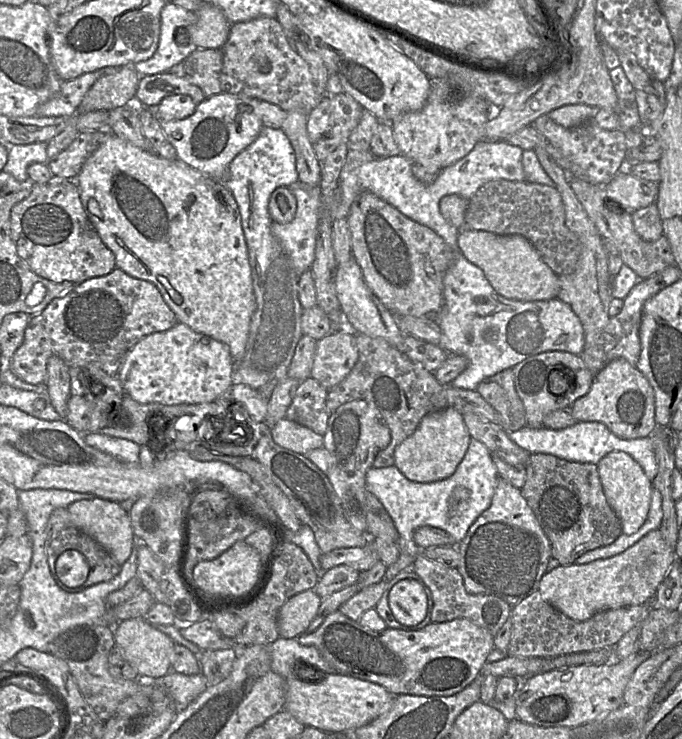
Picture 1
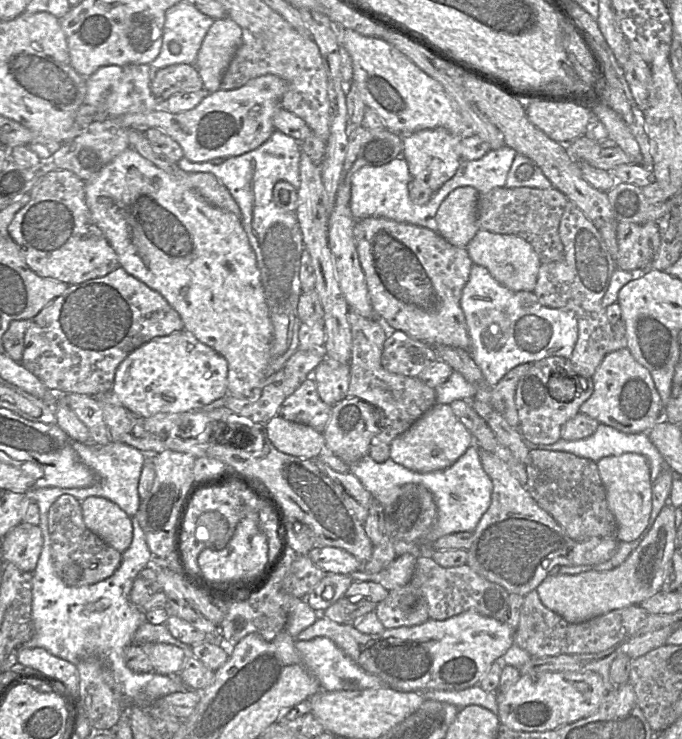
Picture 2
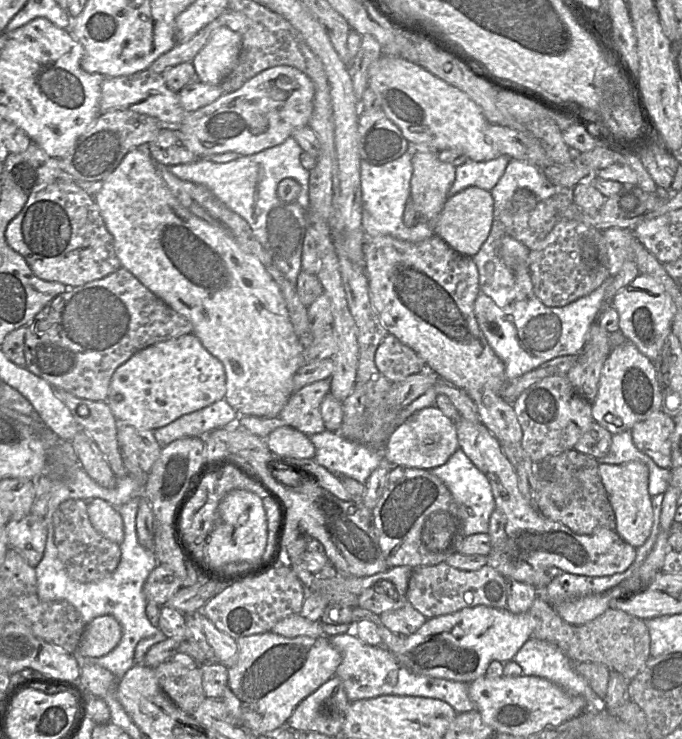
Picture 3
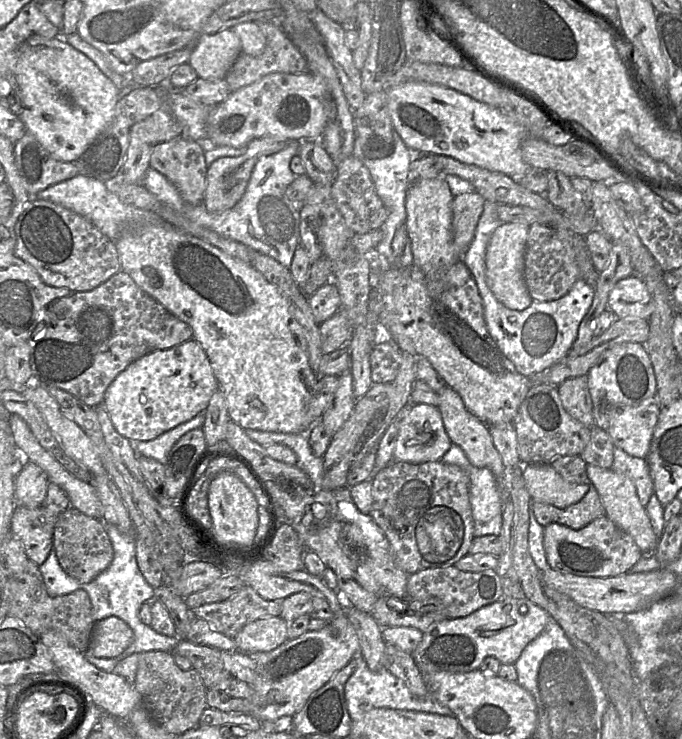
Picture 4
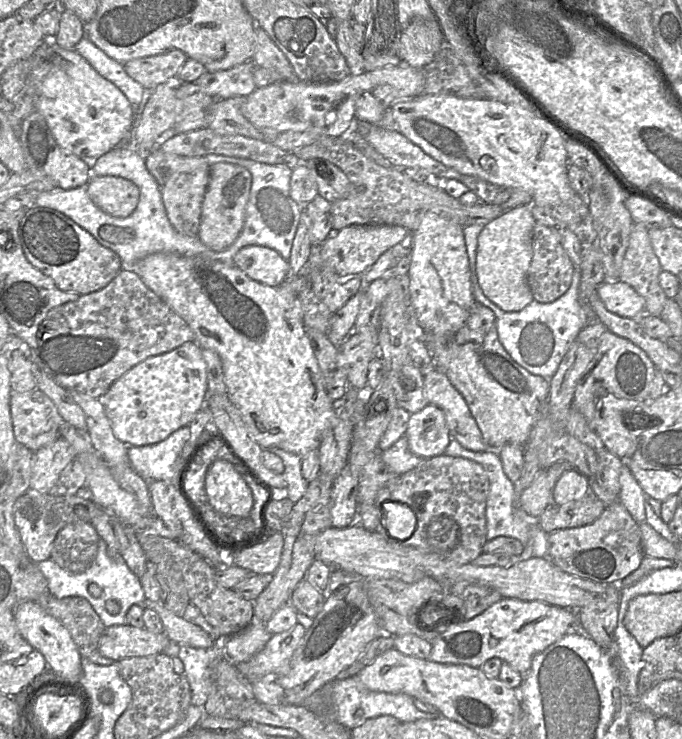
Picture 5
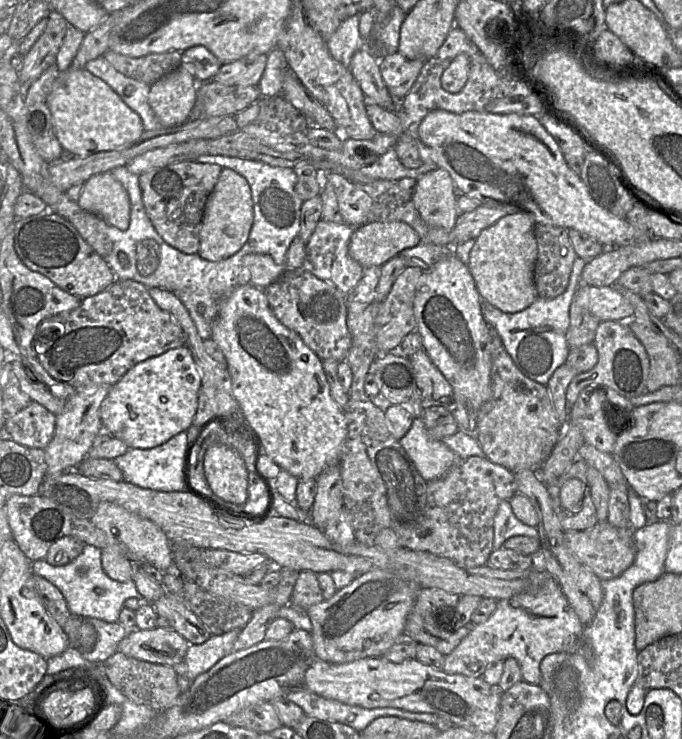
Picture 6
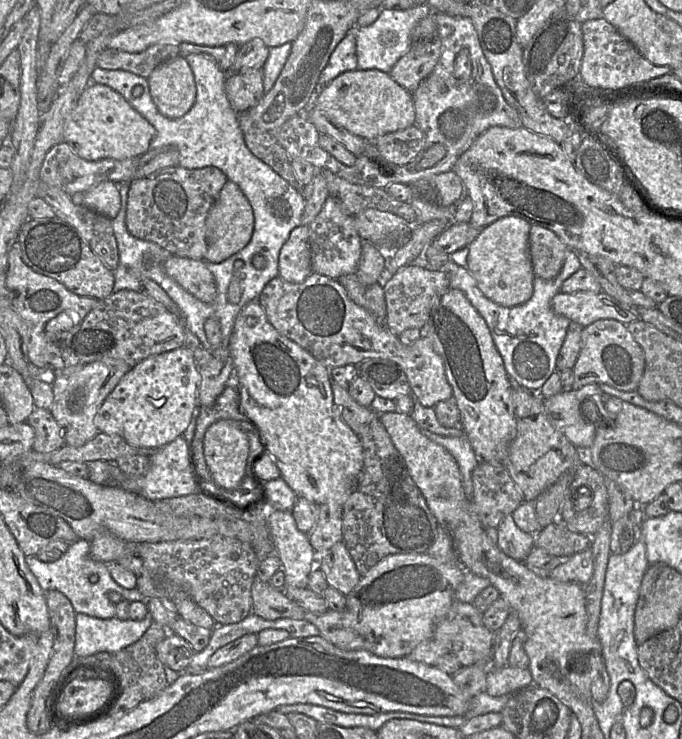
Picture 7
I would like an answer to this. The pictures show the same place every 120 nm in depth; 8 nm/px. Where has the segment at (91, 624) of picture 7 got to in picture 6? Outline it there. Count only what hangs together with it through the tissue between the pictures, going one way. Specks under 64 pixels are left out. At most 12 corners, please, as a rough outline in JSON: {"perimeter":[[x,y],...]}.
{"perimeter":[[92,617],[97,641],[83,656],[104,663],[130,632],[119,621]]}

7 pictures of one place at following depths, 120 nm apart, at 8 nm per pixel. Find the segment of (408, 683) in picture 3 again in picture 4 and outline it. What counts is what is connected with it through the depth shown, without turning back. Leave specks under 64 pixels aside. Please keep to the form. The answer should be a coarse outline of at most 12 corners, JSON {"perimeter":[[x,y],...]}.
{"perimeter":[[362,656],[345,683],[352,722],[375,708],[453,715]]}

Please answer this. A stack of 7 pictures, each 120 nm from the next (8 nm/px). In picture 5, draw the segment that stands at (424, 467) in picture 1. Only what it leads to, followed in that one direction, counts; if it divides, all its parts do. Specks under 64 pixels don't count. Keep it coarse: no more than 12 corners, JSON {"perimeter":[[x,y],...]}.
{"perimeter":[[428,404],[410,415],[410,451],[429,459],[451,440],[445,414]]}

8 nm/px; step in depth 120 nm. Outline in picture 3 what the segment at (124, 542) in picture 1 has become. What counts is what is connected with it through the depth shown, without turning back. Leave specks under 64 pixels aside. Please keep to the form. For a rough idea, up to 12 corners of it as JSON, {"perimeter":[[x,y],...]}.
{"perimeter":[[103,499],[87,502],[89,520],[120,545],[124,524],[118,509]]}

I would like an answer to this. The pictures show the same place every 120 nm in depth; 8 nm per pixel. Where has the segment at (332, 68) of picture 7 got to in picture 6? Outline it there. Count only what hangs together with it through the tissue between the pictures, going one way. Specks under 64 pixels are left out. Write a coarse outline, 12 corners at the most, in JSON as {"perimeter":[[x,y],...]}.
{"perimeter":[[360,14],[343,19],[327,41],[331,56],[350,67],[365,46]]}

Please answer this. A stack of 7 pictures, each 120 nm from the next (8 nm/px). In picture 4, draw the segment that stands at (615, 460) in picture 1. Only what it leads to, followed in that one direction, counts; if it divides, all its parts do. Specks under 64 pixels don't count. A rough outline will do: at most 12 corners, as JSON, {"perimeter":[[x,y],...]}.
{"perimeter":[[587,464],[606,516],[655,554],[659,538],[633,482]]}

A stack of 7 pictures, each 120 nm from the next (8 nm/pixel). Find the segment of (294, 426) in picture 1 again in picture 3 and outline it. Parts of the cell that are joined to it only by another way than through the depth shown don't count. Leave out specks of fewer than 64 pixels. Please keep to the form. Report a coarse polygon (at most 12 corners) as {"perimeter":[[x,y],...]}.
{"perimeter":[[276,428],[266,442],[278,461],[312,459],[309,436]]}

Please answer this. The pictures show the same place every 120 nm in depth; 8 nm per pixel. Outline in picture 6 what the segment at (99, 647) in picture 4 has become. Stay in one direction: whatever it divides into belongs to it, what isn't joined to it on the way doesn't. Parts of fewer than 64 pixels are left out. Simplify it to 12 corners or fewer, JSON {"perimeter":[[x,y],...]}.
{"perimeter":[[172,628],[137,629],[117,651],[174,667],[189,643]]}

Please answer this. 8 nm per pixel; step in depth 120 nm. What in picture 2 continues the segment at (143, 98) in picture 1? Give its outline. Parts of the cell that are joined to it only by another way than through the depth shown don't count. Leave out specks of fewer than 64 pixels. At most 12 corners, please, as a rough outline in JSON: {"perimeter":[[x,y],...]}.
{"perimeter":[[194,65],[154,71],[150,88],[157,100],[204,86]]}

